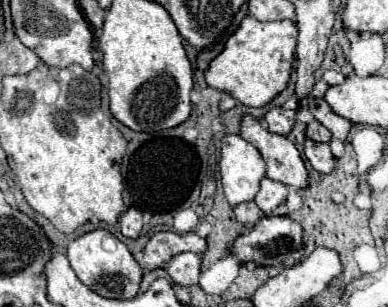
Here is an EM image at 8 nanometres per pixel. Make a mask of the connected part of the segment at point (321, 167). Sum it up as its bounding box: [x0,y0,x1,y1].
[305,139,335,173]

